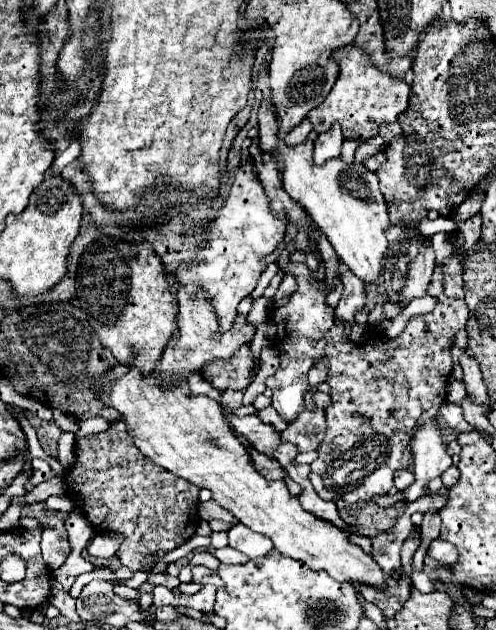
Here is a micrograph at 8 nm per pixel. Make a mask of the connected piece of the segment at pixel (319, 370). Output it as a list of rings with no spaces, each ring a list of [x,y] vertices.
[[[323,357],[321,361],[315,363],[315,367],[309,373],[309,385],[313,387],[313,391],[317,391],[317,385],[327,379],[327,371],[329,371],[329,361],[327,357]]]

